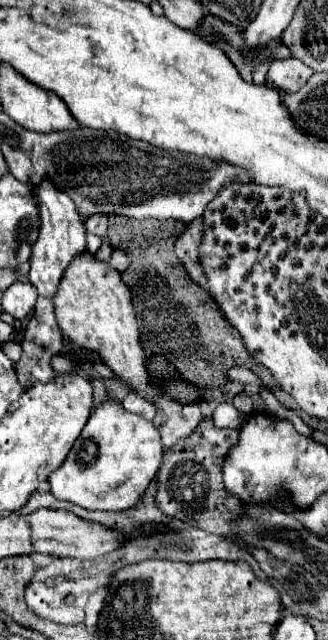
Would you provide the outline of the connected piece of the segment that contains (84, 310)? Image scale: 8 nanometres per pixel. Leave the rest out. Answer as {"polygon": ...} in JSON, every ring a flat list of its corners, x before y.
{"polygon":[[83,251,65,269,57,293,53,297,55,317,59,329,79,347,97,351,105,365,117,375,117,379,133,387,139,395,151,403,159,395,159,389,151,385,145,369,145,353,139,343,139,325,131,295,121,279,121,273,109,267,107,261,97,259,93,253]]}

